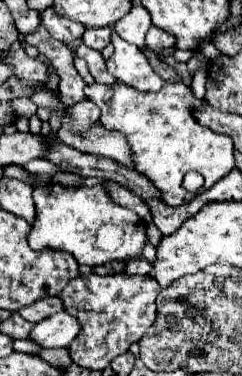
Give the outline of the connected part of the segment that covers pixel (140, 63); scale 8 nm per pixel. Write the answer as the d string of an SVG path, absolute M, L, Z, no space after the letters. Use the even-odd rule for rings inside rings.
M111 28L111 44L115 46L115 52L107 60L107 70L119 82L125 82L137 90L147 90L147 92L161 90L163 80L153 72L145 54L139 48L135 48L133 44L119 40L119 36L115 36L113 28Z

